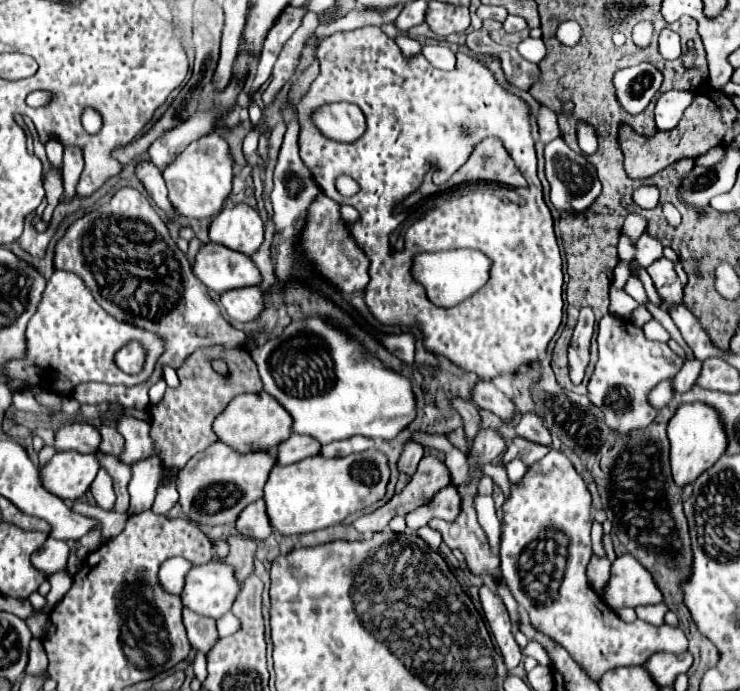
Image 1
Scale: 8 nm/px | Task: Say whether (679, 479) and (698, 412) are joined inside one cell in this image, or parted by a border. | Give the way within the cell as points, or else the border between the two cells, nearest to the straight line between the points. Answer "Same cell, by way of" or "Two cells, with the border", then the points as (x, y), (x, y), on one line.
Same cell, by way of (684, 470), (696, 454)

